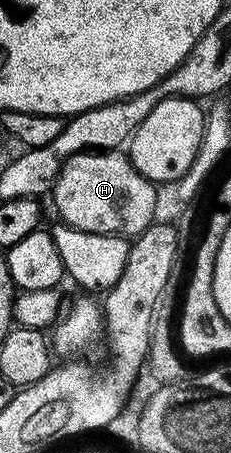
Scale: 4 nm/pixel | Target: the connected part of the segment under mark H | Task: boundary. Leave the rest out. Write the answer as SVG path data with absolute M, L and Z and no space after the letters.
M98 150L71 156L61 165L51 199L64 225L92 234L136 236L154 225L158 217L157 190L133 167L128 153Z

